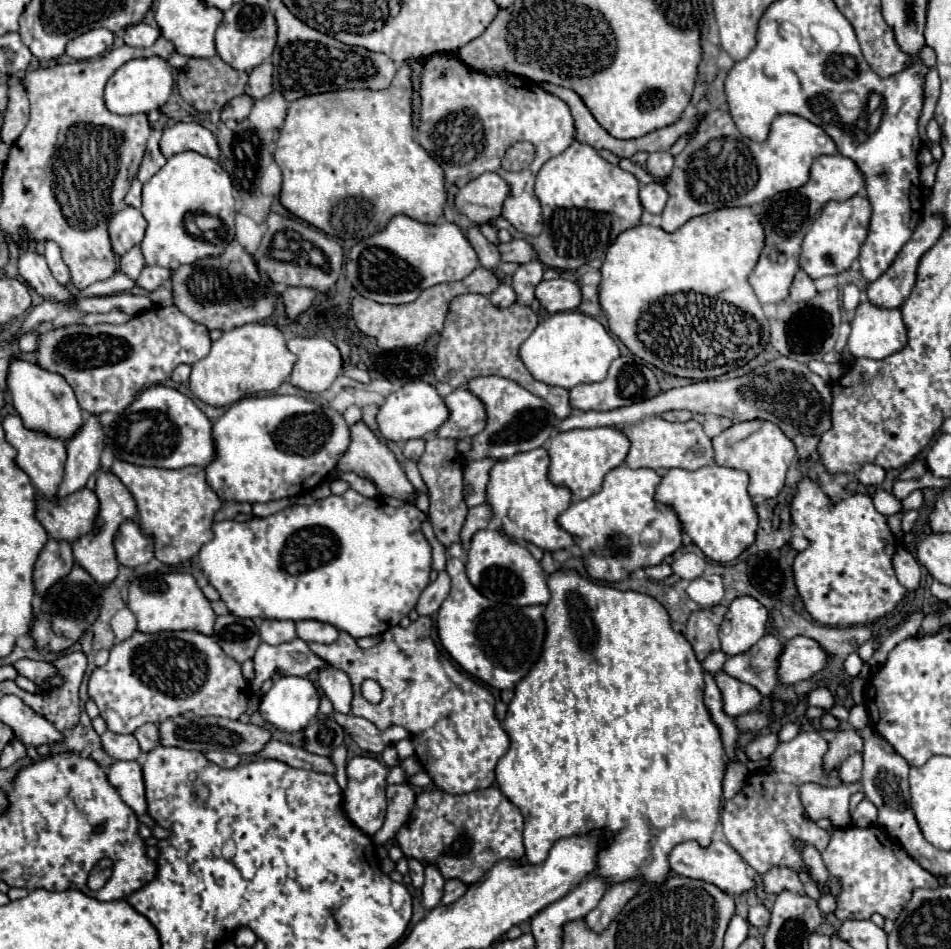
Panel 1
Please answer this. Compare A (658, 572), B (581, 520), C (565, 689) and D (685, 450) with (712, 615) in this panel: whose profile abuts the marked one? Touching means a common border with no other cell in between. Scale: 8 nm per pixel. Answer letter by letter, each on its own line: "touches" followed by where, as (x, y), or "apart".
A: apart
B: apart
C: touches (691, 646)
D: apart

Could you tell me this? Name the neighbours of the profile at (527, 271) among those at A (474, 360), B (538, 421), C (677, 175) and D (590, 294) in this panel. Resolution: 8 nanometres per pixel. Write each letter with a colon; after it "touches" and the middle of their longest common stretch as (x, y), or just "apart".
A: touches (522, 303)
B: apart
C: apart
D: apart

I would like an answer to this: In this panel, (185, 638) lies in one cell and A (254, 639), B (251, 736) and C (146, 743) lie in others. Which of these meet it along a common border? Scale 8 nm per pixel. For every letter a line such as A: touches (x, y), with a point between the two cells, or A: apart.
A: touches (224, 651)
B: touches (219, 716)
C: touches (142, 724)

